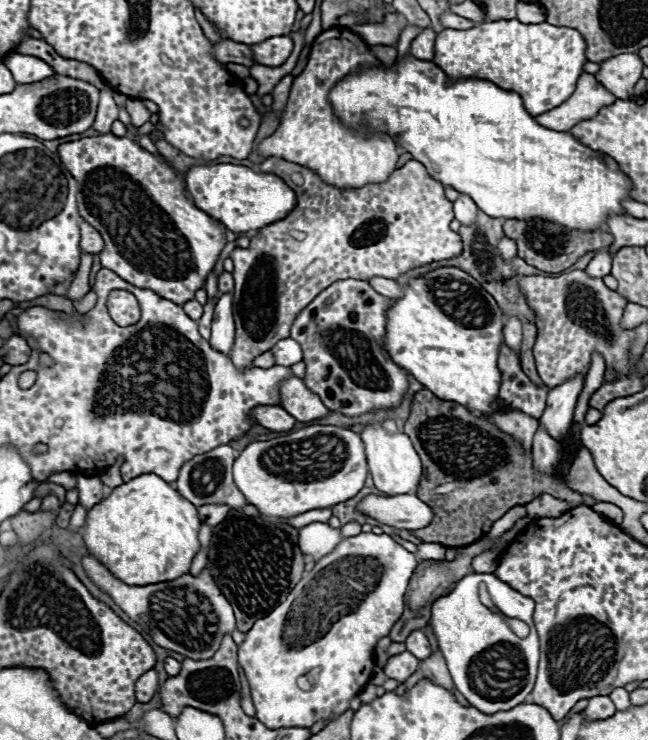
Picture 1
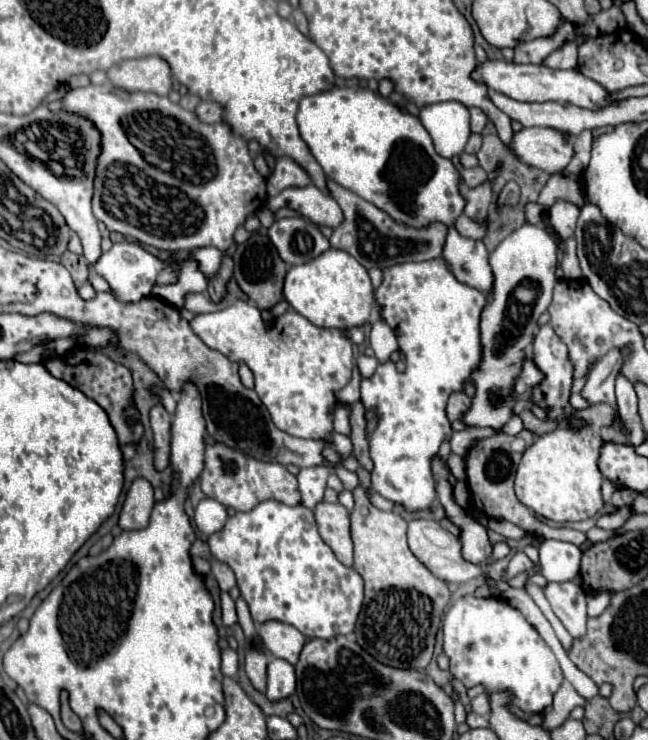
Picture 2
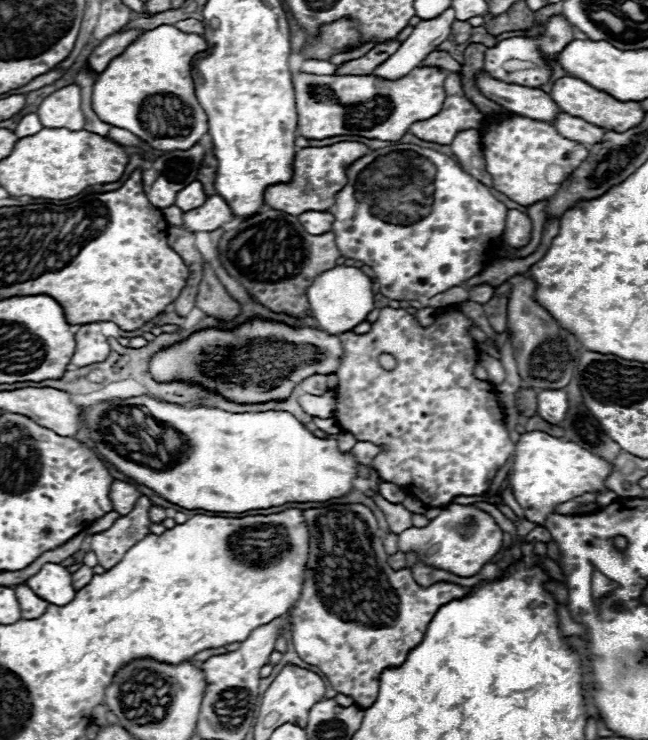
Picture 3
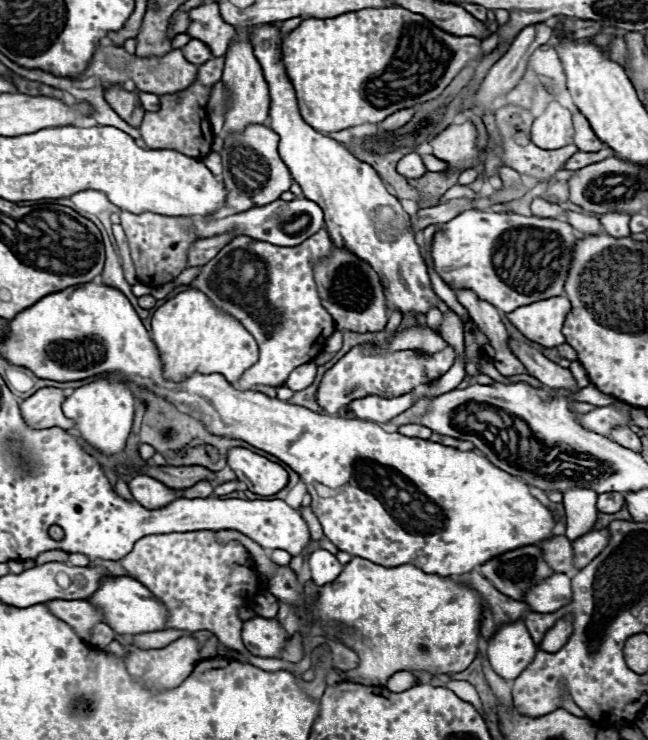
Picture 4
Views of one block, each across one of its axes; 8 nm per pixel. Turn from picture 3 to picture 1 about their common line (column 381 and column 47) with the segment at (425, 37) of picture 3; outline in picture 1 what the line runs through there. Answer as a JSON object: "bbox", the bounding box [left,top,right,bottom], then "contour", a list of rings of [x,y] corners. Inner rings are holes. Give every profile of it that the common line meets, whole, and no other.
{"bbox":[4,54,54,84],"contour":[[[10,54],[4,64],[14,76],[16,84],[34,84],[44,80],[46,76],[52,76],[54,70],[40,58],[36,56],[26,56],[26,54]]]}

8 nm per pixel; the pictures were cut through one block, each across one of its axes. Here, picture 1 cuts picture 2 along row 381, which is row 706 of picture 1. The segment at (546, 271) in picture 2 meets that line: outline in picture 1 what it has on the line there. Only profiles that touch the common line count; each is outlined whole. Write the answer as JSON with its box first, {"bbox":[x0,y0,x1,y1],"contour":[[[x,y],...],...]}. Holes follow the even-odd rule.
{"bbox":[432,574,538,714],"contour":[[[494,574],[464,576],[448,596],[442,596],[432,606],[432,630],[436,634],[440,652],[446,658],[454,686],[464,694],[470,706],[480,712],[494,714],[510,710],[526,700],[534,688],[538,668],[538,634],[532,622],[534,600],[522,596]],[[484,582],[494,600],[494,610],[486,608],[478,598],[478,586]],[[506,618],[520,618],[530,626],[526,638],[518,638]]]}

